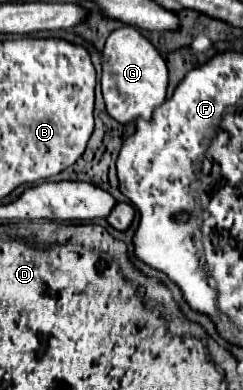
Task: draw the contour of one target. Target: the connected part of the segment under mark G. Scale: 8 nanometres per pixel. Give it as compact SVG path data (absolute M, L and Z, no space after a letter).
M122 26L114 30L102 50L102 96L106 102L106 112L120 124L136 122L138 118L152 120L154 108L166 100L168 70L164 58L156 48L134 28Z

